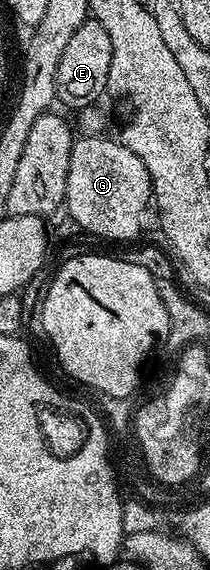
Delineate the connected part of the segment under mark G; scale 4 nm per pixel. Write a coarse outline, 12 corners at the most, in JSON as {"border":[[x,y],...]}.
{"border":[[78,136],[64,208],[81,229],[129,241],[153,181],[120,140]]}

